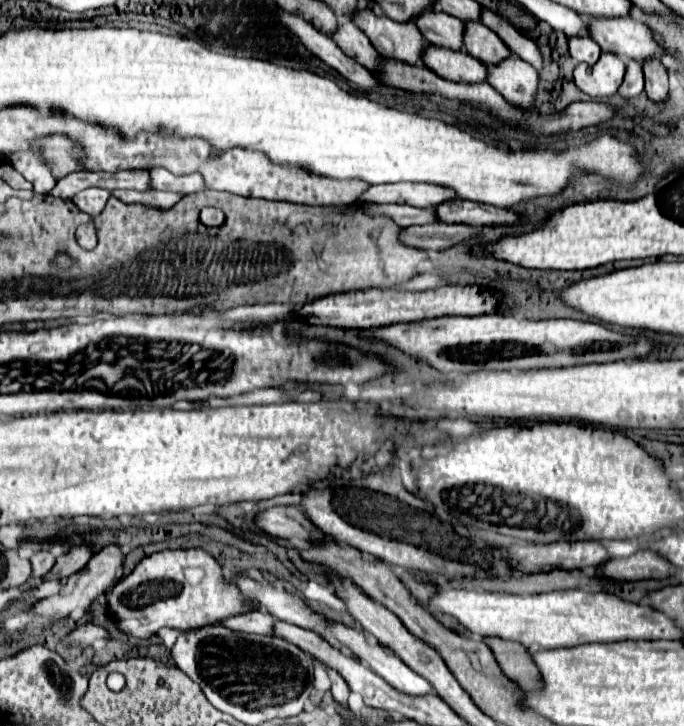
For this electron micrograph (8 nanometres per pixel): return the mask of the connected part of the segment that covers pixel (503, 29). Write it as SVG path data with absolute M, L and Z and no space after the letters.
M482 8L482 12L484 12L484 20L482 20L484 26L492 28L492 32L496 32L504 40L504 44L508 44L508 48L512 48L512 52L518 58L532 64L536 70L542 70L542 52L532 38L522 34L518 28L514 28L510 22L500 18L498 14L494 14L486 8Z

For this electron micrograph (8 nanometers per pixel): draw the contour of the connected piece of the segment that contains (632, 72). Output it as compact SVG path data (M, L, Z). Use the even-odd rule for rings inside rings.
M628 64L626 66L626 76L624 82L620 86L620 96L624 100L632 100L638 98L644 92L644 72L642 72L642 64Z

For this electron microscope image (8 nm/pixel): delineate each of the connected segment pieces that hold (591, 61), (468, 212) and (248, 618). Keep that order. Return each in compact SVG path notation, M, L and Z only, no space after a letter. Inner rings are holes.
M576 38L576 40L568 40L570 42L570 54L576 62L586 62L588 66L594 66L600 58L600 46L594 40L586 38Z
M446 200L434 208L436 218L446 224L470 224L470 226L484 226L484 224L512 224L516 214L506 208L496 208L490 204L470 202L470 200Z
M252 610L238 616L232 616L224 622L228 628L236 628L240 632L252 632L262 636L274 636L274 618L268 612Z

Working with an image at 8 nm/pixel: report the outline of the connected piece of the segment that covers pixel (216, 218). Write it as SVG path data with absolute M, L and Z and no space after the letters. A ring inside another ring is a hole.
M206 208L206 210L202 212L200 220L202 220L202 224L206 224L206 226L222 226L222 222L224 222L220 210L216 210L216 208Z

